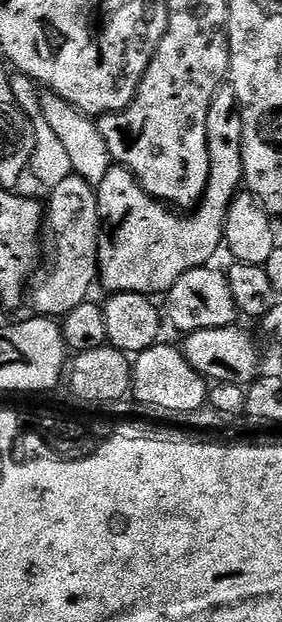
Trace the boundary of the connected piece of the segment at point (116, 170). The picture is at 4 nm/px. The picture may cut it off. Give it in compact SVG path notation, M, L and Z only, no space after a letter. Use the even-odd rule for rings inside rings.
M224 85L219 88L219 91L213 97L213 101L209 107L209 121L207 122L207 140L209 141L209 181L207 182L207 188L203 194L203 200L199 202L199 206L194 208L190 213L180 213L178 210L172 209L168 204L160 203L149 193L145 193L143 188L136 185L135 175L133 172L128 171L125 167L118 165L112 165L103 178L102 186L106 187L132 187L132 191L123 191L119 195L119 200L112 205L107 197L100 198L99 200L99 212L103 218L105 224L105 230L99 237L99 279L108 287L108 292L111 293L137 293L138 295L145 295L148 297L159 297L164 293L171 290L173 285L177 285L179 278L185 273L189 273L189 269L197 269L198 267L206 267L212 262L211 259L218 253L219 247L224 246L223 230L225 229L225 223L227 221L227 214L229 213L229 207L231 202L235 200L235 196L239 194L241 188L244 186L243 181L243 109L240 107L237 101L237 93L230 85Z

